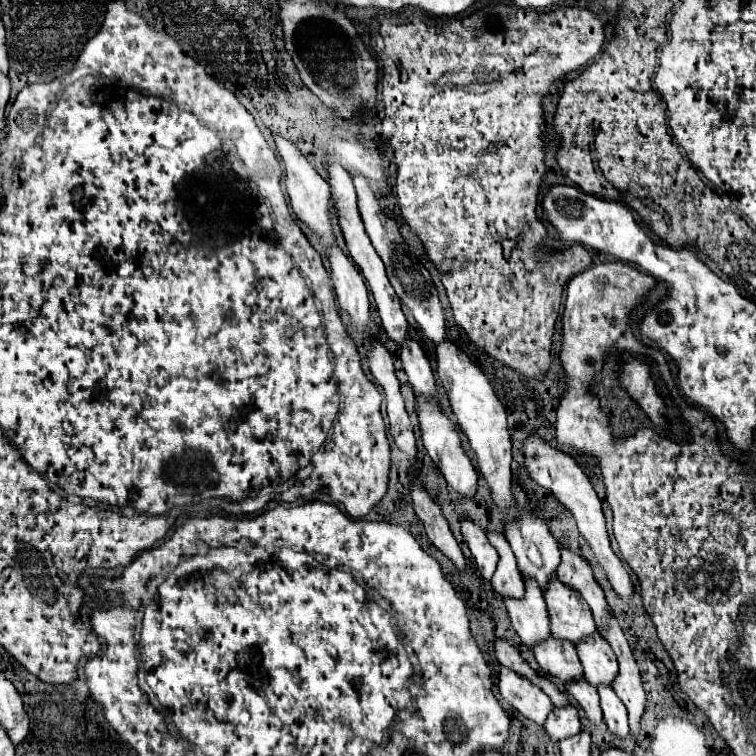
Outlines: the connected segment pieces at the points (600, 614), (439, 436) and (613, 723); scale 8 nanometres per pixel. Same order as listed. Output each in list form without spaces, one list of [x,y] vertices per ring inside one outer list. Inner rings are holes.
[[[561,549],[561,565],[557,569],[557,579],[565,585],[569,585],[571,589],[579,591],[579,595],[587,601],[587,605],[593,611],[599,635],[605,637],[605,629],[609,625],[609,617],[611,617],[611,609],[605,601],[603,589],[597,585],[593,571],[589,567],[589,563],[579,557],[577,553],[569,551],[569,549]]]
[[[417,397],[417,415],[419,415],[419,425],[421,425],[421,437],[423,437],[423,445],[429,453],[429,457],[433,459],[433,463],[439,467],[439,471],[443,473],[447,485],[457,491],[461,497],[469,497],[473,499],[477,493],[477,471],[471,465],[469,455],[463,451],[459,435],[453,431],[453,423],[443,415],[441,407],[429,403],[423,397]]]
[[[599,687],[599,695],[601,695],[601,709],[603,709],[605,723],[607,723],[609,731],[617,739],[627,739],[629,737],[629,723],[627,723],[625,705],[609,687],[603,687],[603,689]]]

